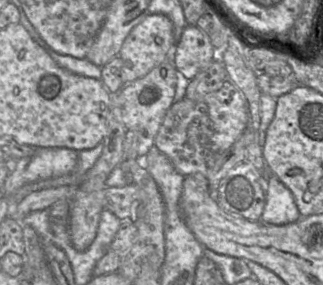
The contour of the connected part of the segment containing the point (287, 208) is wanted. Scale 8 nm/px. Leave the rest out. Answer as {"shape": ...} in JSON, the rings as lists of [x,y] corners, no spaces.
{"shape":[[[273,174],[267,182],[266,202],[261,221],[273,225],[285,225],[301,218],[290,190]]]}

